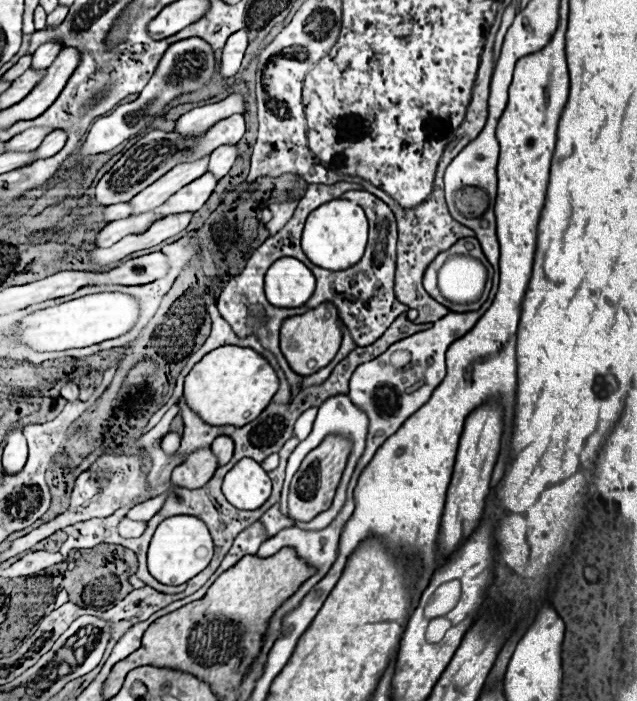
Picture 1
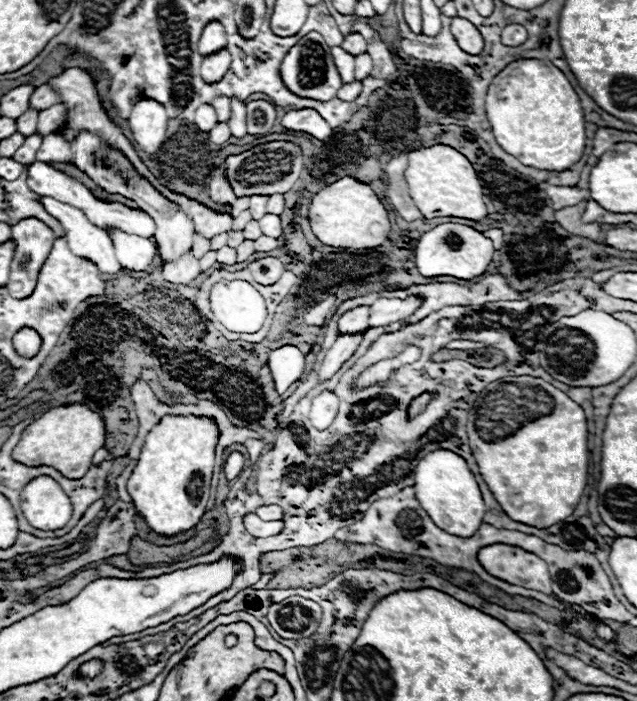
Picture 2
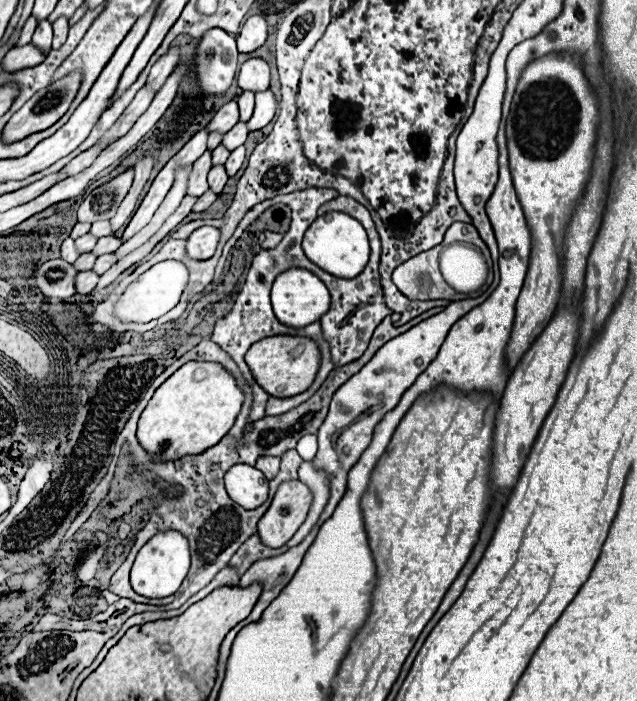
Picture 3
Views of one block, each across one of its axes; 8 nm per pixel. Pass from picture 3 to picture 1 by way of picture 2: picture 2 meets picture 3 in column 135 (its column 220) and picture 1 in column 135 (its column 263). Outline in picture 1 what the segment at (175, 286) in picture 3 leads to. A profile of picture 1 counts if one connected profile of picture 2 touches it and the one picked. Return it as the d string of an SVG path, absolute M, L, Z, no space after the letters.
M124 292L88 294L60 306L40 310L20 322L20 338L34 350L70 350L100 344L130 332L140 318L138 298Z

